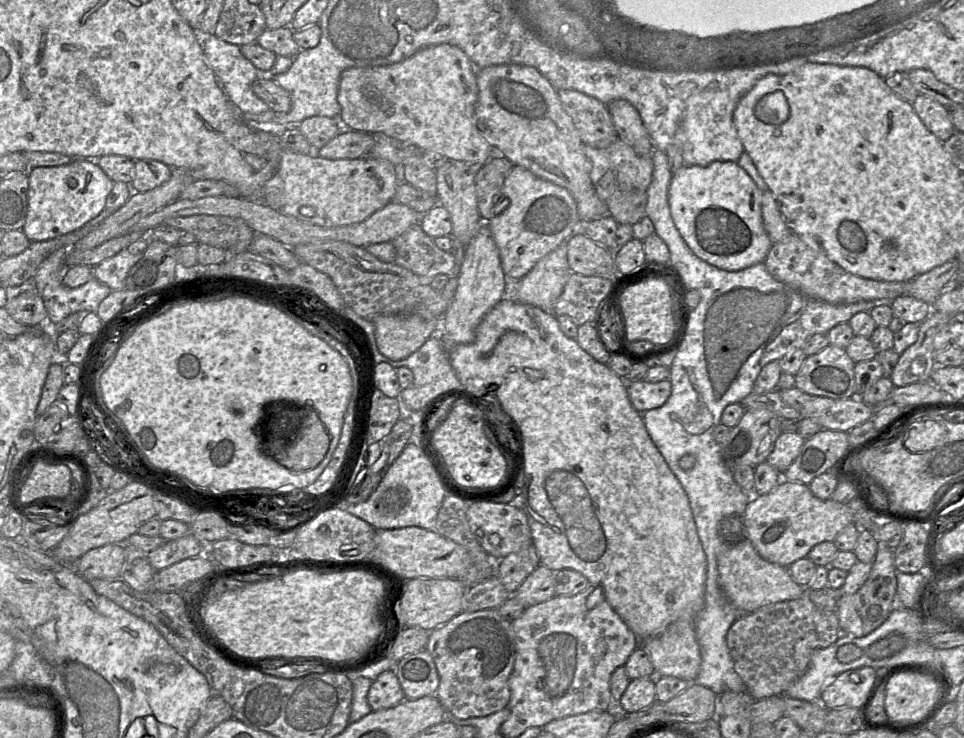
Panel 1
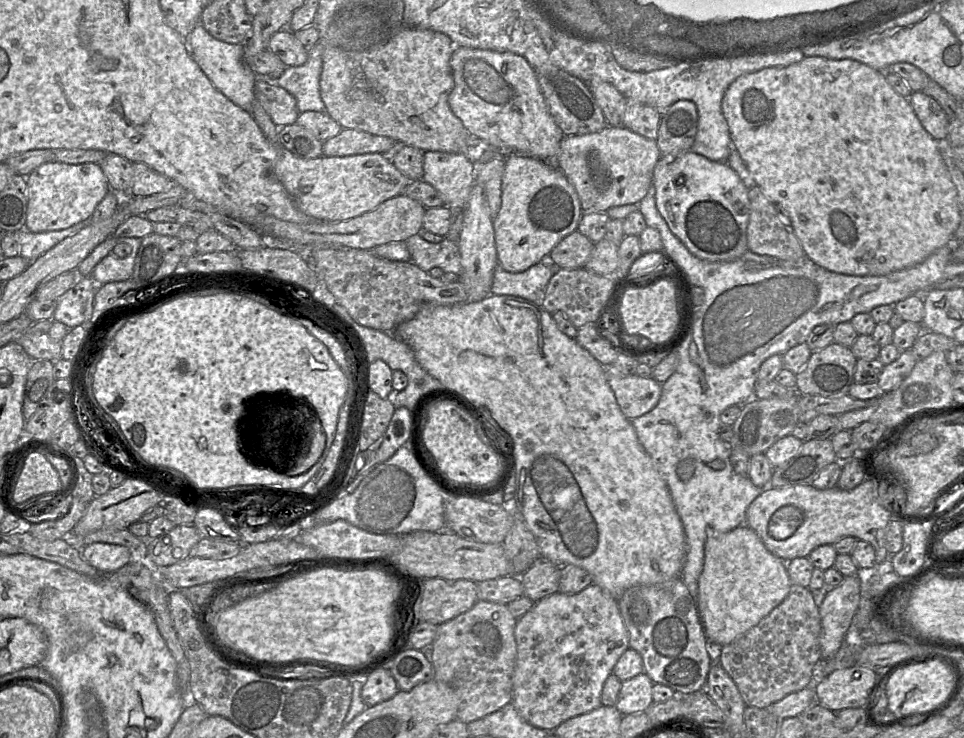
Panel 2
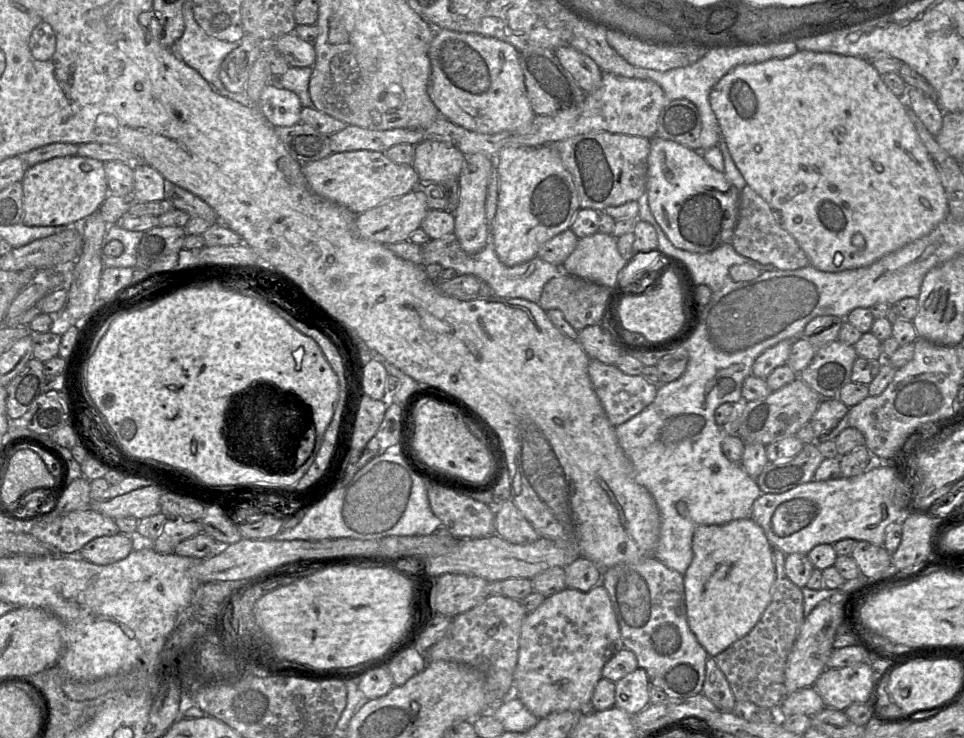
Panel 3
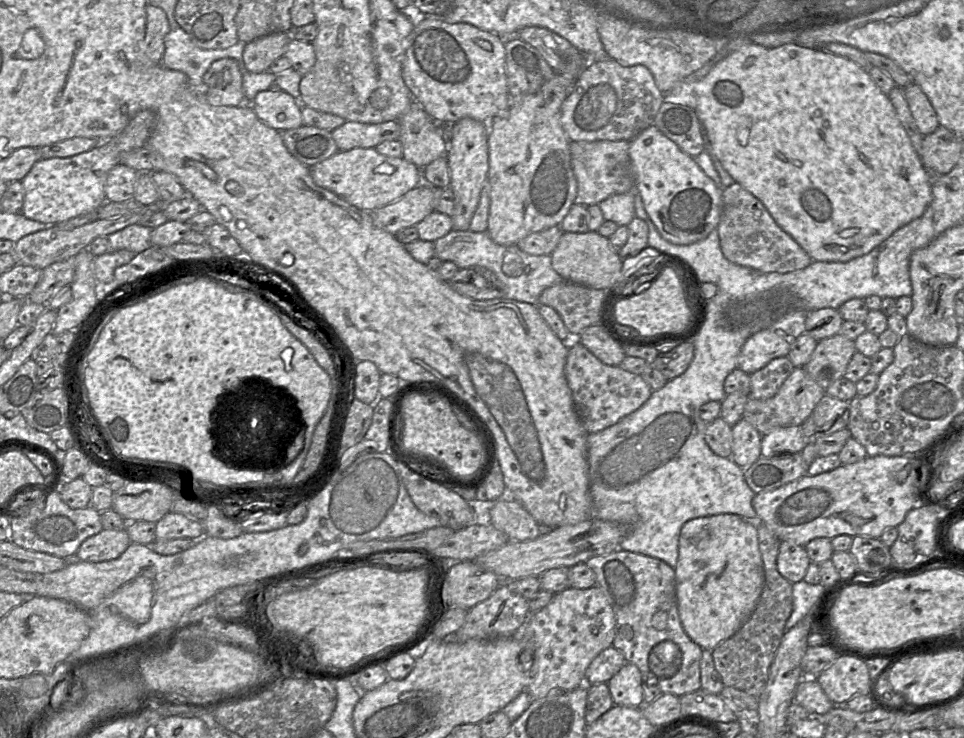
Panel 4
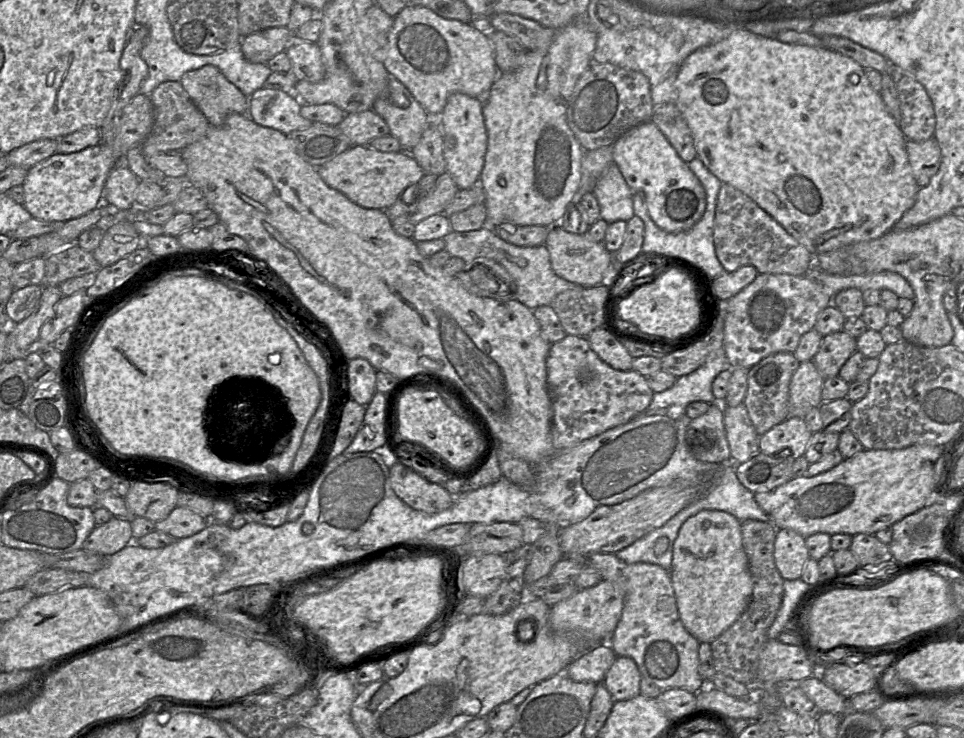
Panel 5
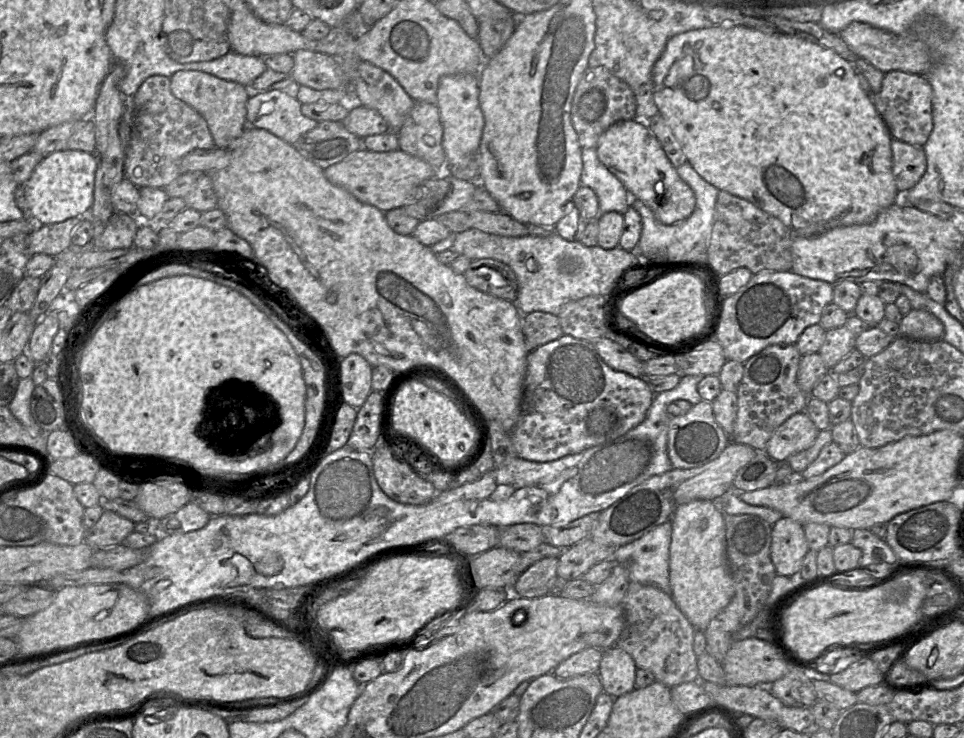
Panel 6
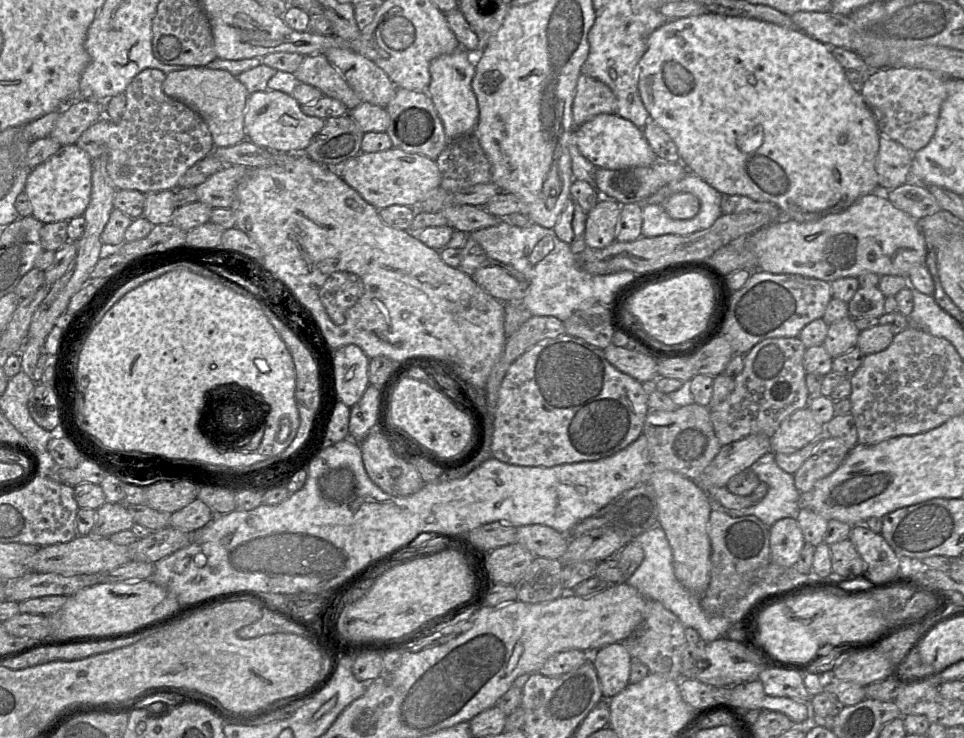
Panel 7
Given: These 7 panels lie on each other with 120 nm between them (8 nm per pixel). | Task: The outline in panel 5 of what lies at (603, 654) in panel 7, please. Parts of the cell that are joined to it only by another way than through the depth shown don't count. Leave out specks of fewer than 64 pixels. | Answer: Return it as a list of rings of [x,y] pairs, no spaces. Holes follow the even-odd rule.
[[[617,656],[602,683],[615,702],[629,700],[640,695],[641,679],[642,675],[633,659]]]

